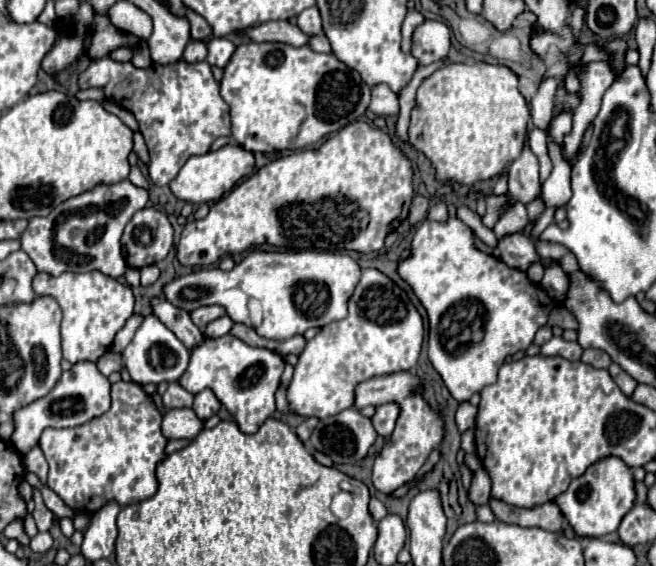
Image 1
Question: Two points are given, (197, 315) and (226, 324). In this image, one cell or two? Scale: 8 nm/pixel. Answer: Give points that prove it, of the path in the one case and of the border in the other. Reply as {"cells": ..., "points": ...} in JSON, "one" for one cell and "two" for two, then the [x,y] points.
{"cells":"two","points":[[204,329],[205,326],[209,325],[212,321],[217,321],[220,317],[227,315]]}

